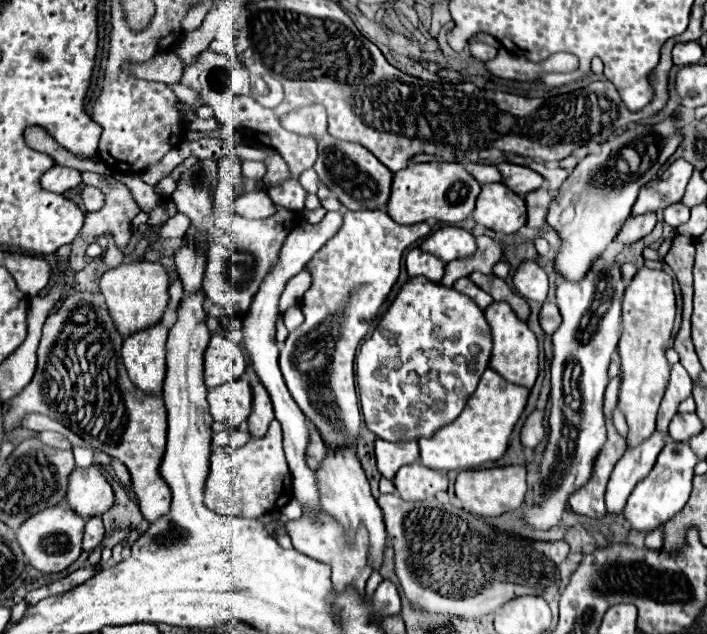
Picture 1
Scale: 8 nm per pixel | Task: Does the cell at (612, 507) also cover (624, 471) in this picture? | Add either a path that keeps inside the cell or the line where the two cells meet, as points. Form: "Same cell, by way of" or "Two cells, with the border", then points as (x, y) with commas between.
Same cell, by way of (616, 488)

